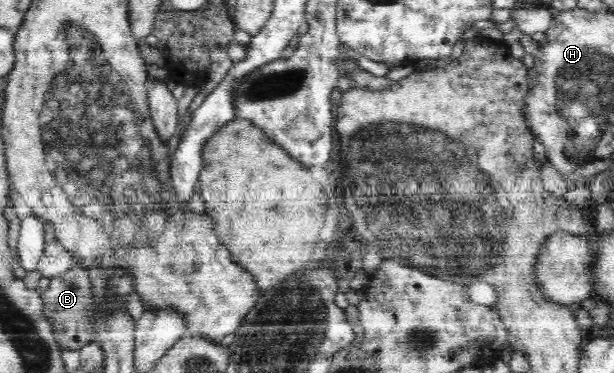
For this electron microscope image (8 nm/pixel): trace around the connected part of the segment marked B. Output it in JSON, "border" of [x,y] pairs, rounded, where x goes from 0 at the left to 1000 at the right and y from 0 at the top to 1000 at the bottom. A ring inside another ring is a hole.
{"border":[[[122,705],[112,727],[81,745],[80,769],[65,783],[65,794],[70,839],[83,863],[93,928],[129,944],[145,917],[156,914],[155,818],[142,718]]]}

